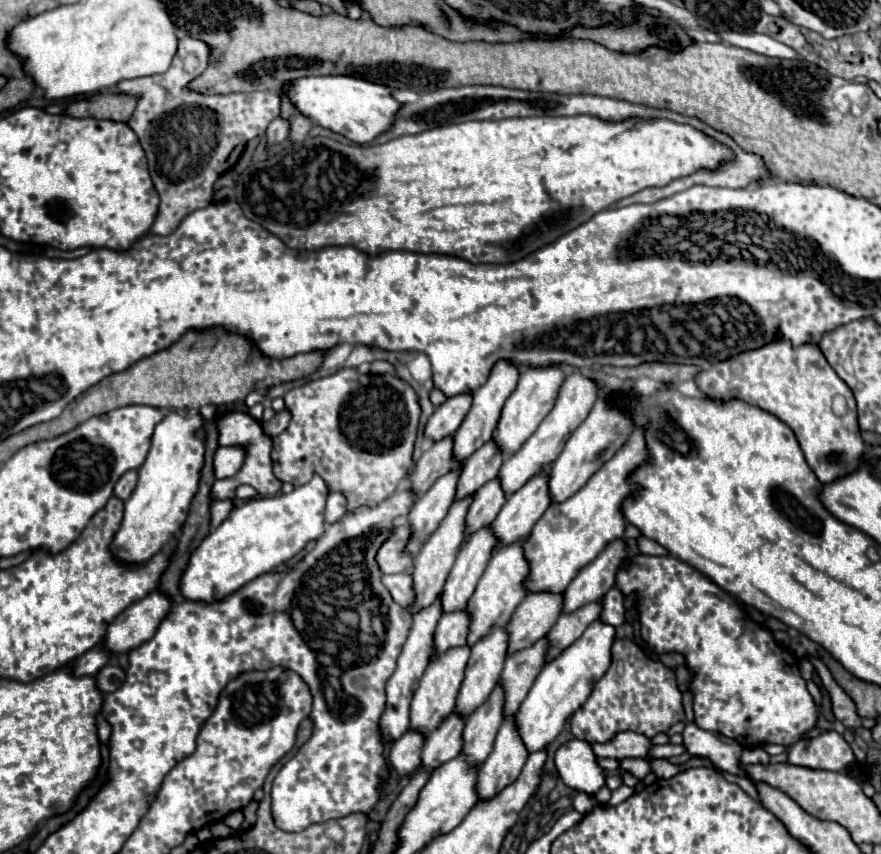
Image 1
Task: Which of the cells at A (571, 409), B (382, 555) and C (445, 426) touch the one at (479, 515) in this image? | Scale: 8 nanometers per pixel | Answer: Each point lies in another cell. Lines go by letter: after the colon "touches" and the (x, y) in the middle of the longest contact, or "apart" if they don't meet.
A: touches (500, 487)
B: apart
C: apart

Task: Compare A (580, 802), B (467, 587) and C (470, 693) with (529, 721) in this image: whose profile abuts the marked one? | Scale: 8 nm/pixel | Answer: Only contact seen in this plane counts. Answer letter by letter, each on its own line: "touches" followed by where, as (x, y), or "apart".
A: apart
B: apart
C: apart

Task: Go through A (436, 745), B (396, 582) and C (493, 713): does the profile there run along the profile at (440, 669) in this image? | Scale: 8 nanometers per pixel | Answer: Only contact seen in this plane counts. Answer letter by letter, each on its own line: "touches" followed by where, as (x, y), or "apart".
A: touches (439, 722)
B: apart
C: apart

